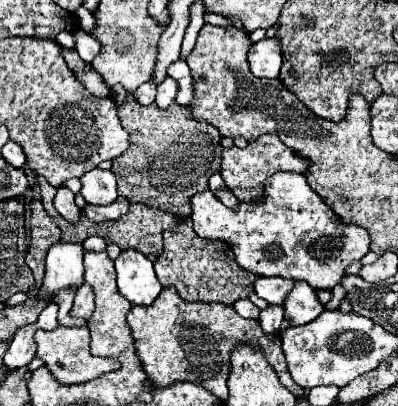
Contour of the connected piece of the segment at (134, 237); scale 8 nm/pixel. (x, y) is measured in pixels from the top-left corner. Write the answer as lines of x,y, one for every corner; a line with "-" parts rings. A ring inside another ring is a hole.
36,177
38,179
38,185
40,185
40,193
42,193
42,205
46,209
48,215
52,215
52,219
58,223
58,227
62,229
62,241
74,241
74,243
84,243
86,237
90,235
98,235
98,237
104,237
106,241
110,243
116,243
120,249
136,249
144,255
158,255
162,251
162,233
168,229
168,225
176,225
178,223
178,217
172,215
172,213
166,213
166,211
160,211
160,209
154,209
154,207
148,207
148,205
130,205
130,211
116,219
116,221
104,221
104,223
92,223
88,221
84,215
80,215
80,223
78,225
70,225
66,221
62,221
62,217
58,217
54,205
52,205
52,199
56,195
56,189
44,179
44,177
-
170,217
174,217
174,221
170,221

